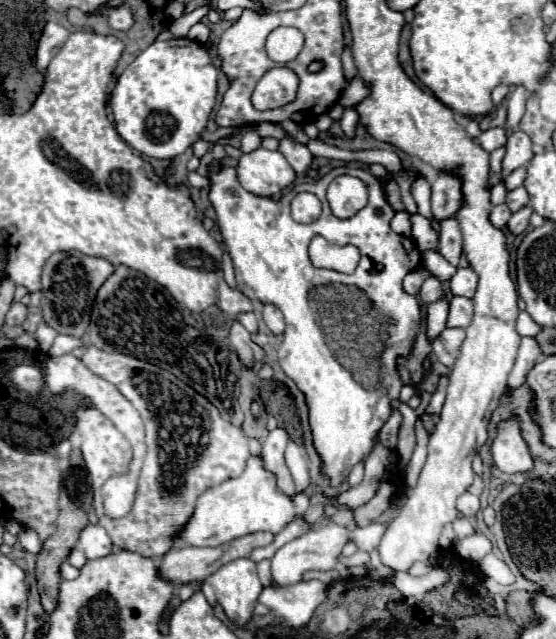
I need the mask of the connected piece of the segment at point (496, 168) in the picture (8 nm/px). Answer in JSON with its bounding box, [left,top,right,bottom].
[490,146,504,184]

